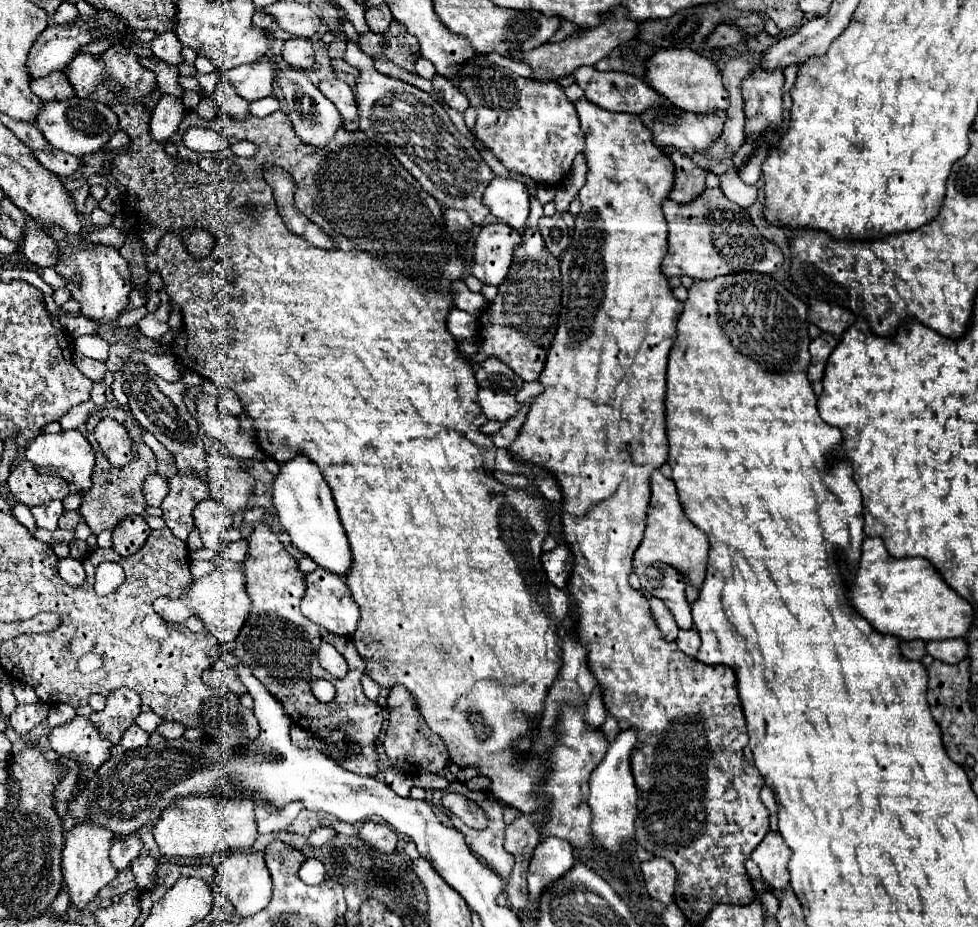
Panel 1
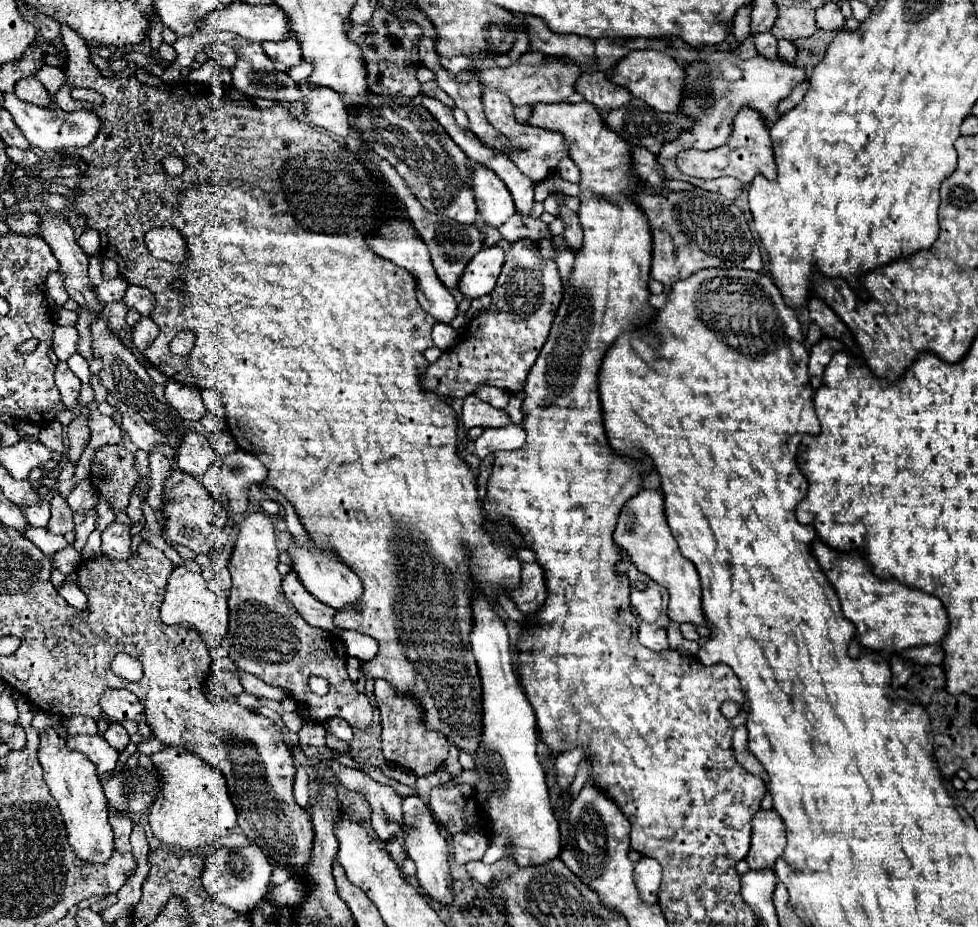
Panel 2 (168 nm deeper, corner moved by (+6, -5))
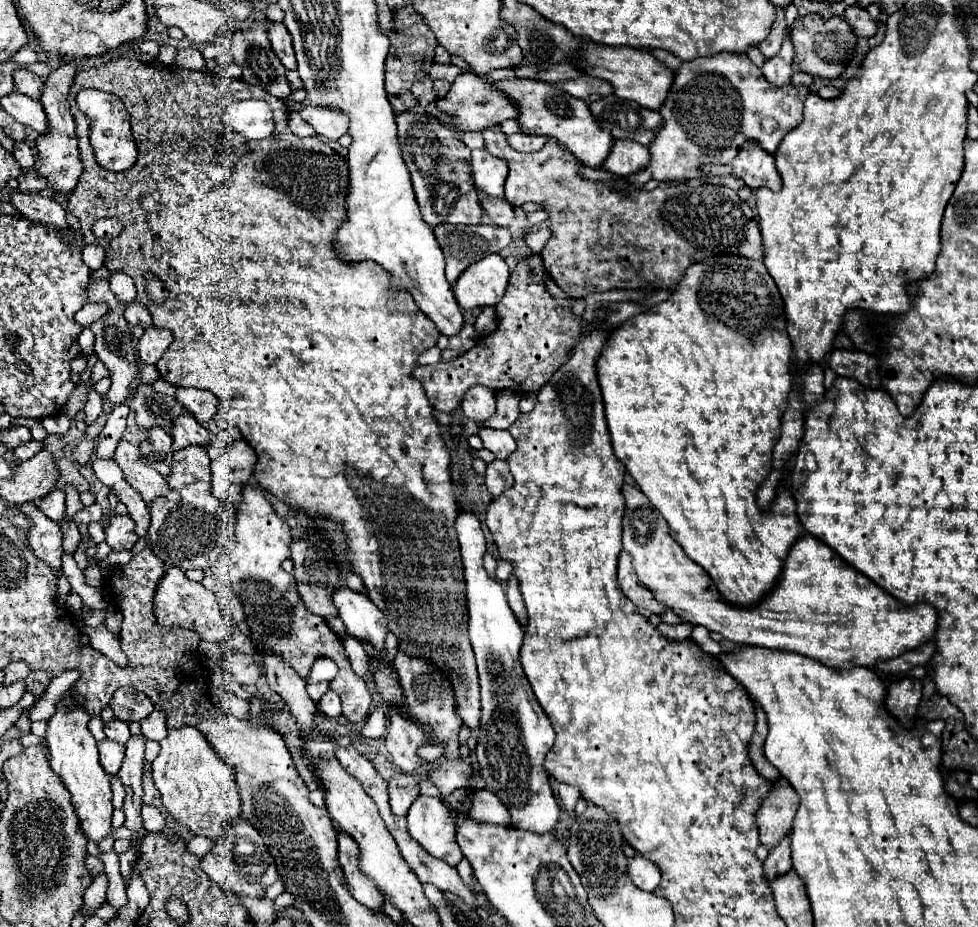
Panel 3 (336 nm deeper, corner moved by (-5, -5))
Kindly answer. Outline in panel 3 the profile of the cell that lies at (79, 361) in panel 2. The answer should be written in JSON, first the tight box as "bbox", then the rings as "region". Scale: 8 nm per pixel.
{"bbox":[84,383,102,425],"region":[[[92,383],[92,385],[90,385],[90,391],[88,391],[88,403],[86,403],[86,407],[84,407],[86,423],[90,425],[90,423],[100,415],[100,411],[102,411],[102,397],[98,395],[96,385]]]}

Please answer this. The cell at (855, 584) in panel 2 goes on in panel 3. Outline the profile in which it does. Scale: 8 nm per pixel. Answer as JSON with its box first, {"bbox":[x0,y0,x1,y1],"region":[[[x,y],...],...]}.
{"bbox":[622,485,938,669],"region":[[[624,485],[624,497],[626,497],[626,513],[624,513],[624,539],[622,549],[632,555],[634,571],[640,577],[640,581],[650,587],[656,593],[656,599],[672,609],[682,621],[692,625],[704,625],[710,631],[720,633],[724,639],[732,643],[742,645],[760,645],[770,649],[784,649],[784,651],[796,651],[806,657],[812,657],[820,663],[826,663],[828,667],[840,667],[840,669],[852,669],[856,665],[872,667],[878,659],[890,659],[898,657],[906,651],[912,651],[920,647],[922,643],[928,643],[934,639],[934,631],[938,627],[938,611],[936,607],[928,603],[910,605],[910,609],[896,597],[888,595],[880,585],[872,583],[866,575],[860,575],[850,563],[844,563],[836,551],[832,551],[826,543],[812,537],[810,533],[804,533],[788,553],[788,559],[784,563],[784,571],[780,581],[776,583],[774,591],[770,591],[758,607],[730,607],[718,593],[716,585],[712,583],[710,575],[698,565],[692,563],[684,555],[684,549],[672,539],[668,523],[664,517],[656,511],[656,507],[650,505],[646,495],[632,485]]]}

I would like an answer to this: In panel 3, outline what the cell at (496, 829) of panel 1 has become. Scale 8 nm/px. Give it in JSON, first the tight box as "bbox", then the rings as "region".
{"bbox":[428,759,472,799],"region":[[[456,759],[456,761],[440,761],[438,763],[438,771],[430,771],[428,773],[430,781],[440,789],[442,797],[446,799],[452,791],[456,789],[466,789],[468,787],[468,781],[472,777],[472,771],[470,771],[470,761],[468,759]]]}

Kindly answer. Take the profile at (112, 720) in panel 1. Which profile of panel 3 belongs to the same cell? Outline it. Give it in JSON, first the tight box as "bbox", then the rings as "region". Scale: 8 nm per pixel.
{"bbox":[110,687,154,723],"region":[[[120,687],[112,695],[110,709],[114,711],[114,715],[118,719],[132,723],[132,721],[146,719],[154,711],[154,705],[152,705],[150,697],[144,695],[142,691],[134,689],[134,687]]]}

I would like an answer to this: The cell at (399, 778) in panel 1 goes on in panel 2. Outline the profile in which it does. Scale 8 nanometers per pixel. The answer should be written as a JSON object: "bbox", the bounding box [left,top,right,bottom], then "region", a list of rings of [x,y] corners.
{"bbox":[403,797,453,905],"region":[[[405,797],[403,799],[403,841],[407,847],[409,857],[415,861],[417,865],[417,879],[421,883],[421,887],[425,889],[425,893],[443,903],[449,905],[453,903],[453,893],[451,893],[451,873],[449,873],[449,845],[431,813],[431,809],[423,803],[421,797]]]}

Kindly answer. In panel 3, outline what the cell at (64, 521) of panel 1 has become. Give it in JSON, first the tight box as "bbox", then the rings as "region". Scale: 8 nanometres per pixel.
{"bbox":[62,521,80,553],"region":[[[62,521],[62,535],[64,535],[64,551],[74,553],[80,543],[80,531],[72,521]]]}

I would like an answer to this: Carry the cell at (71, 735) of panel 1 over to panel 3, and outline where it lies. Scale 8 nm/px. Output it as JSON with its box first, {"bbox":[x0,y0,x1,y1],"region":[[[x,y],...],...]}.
{"bbox":[98,739,124,775],"region":[[[104,739],[98,743],[98,751],[100,751],[100,763],[102,763],[104,771],[108,775],[116,775],[120,769],[120,763],[124,759],[124,745]]]}

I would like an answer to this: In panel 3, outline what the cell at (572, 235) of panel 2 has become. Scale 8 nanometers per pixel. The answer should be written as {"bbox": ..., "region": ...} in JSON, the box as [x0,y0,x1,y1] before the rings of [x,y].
{"bbox":[482,125,764,297],"region":[[[500,125],[488,127],[482,131],[484,149],[496,157],[502,157],[508,163],[508,179],[506,179],[506,199],[514,205],[522,205],[528,201],[544,205],[552,221],[552,237],[546,241],[542,249],[542,261],[546,271],[552,275],[556,285],[568,297],[586,297],[594,291],[608,289],[638,289],[648,283],[658,289],[674,289],[674,285],[684,277],[684,271],[700,259],[708,259],[718,253],[740,255],[754,261],[764,261],[762,235],[756,221],[754,211],[746,201],[738,197],[736,191],[704,183],[704,185],[678,185],[668,189],[652,189],[652,191],[630,191],[628,185],[618,183],[592,183],[578,175],[580,163],[568,153],[556,139],[550,139],[536,153],[520,153],[508,147],[506,135],[500,131]]]}

